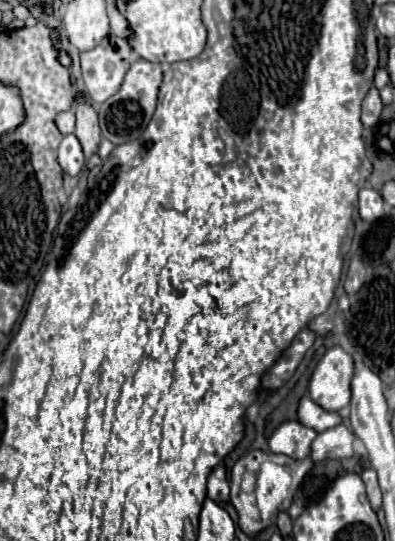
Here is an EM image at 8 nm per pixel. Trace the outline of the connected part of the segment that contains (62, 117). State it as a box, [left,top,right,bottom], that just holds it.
[56,110,76,134]

